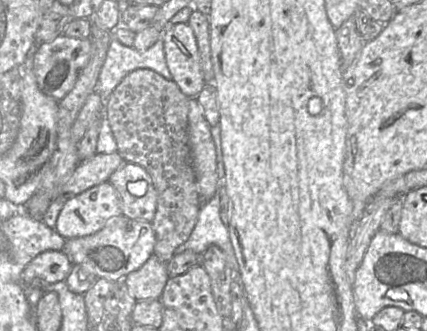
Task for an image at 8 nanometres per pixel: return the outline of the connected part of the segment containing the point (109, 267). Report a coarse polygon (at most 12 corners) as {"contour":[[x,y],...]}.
{"contour":[[120,215],[66,240],[72,264],[119,282],[154,254],[151,222]]}

